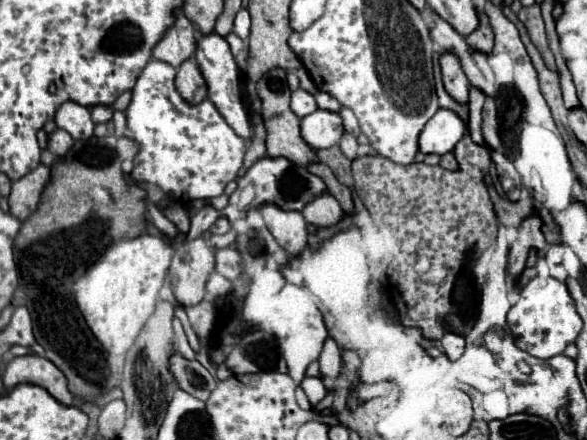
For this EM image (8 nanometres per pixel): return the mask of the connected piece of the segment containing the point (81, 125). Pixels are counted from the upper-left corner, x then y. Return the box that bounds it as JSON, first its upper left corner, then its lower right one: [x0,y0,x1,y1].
[55,102,93,140]

